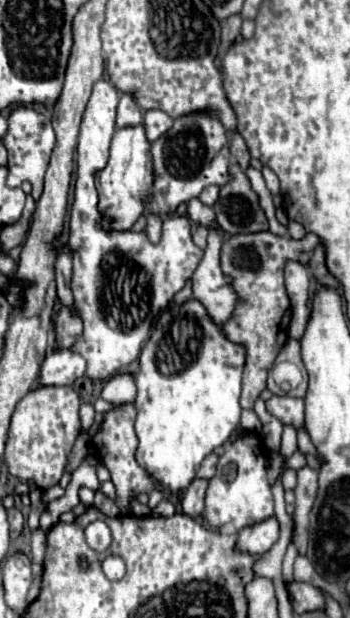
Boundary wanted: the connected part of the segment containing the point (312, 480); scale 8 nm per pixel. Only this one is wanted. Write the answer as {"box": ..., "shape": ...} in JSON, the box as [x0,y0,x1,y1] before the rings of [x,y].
{"box":[293,467,317,553],"shape":[[[301,467],[297,471],[297,487],[295,487],[295,531],[293,531],[293,543],[299,553],[305,553],[307,549],[307,527],[309,527],[309,509],[313,507],[317,495],[317,471],[311,467]]]}

